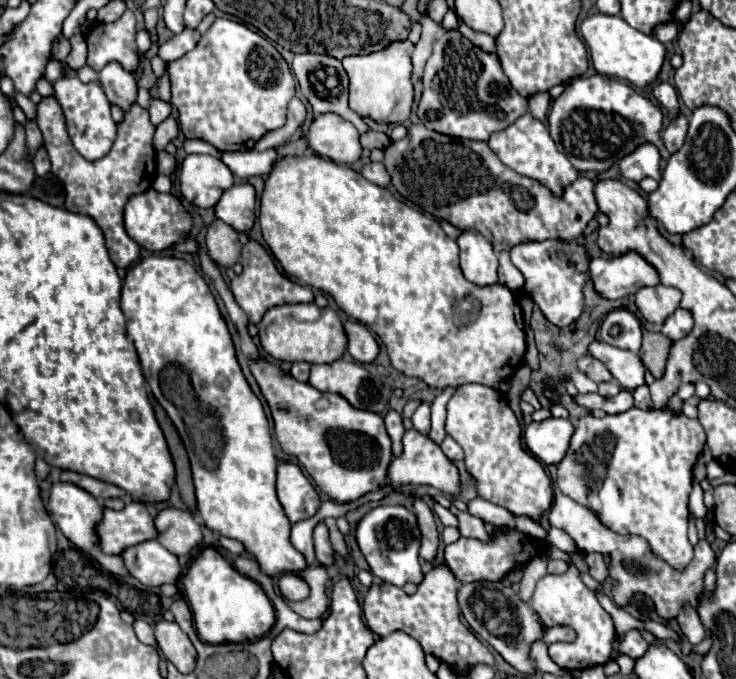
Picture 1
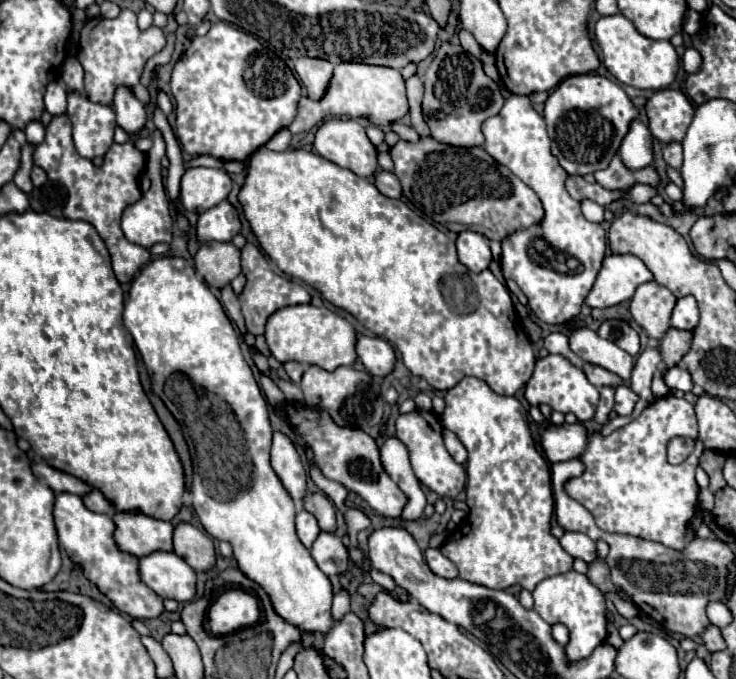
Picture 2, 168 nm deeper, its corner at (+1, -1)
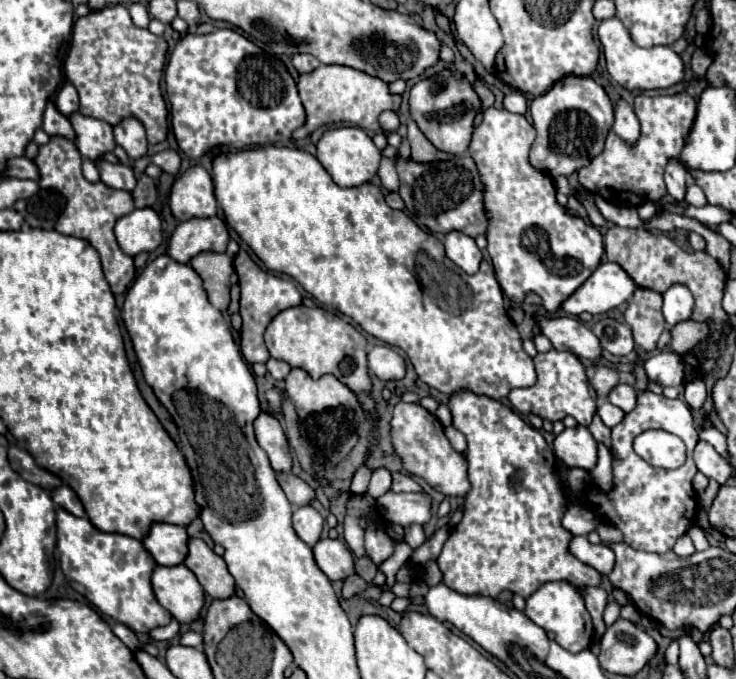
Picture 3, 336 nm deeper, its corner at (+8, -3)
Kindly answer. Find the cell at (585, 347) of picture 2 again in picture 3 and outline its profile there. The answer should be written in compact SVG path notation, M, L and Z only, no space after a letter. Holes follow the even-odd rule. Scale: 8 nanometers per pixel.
M538 317L542 333L552 341L558 351L570 351L580 359L598 361L602 357L602 347L598 337L582 325L578 319L570 317Z

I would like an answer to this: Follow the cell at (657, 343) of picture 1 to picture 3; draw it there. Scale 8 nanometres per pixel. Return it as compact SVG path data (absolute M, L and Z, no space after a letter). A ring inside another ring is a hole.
M682 321L670 329L670 349L678 355L688 353L692 347L696 347L706 335L708 335L708 325L706 323L696 323L696 321Z

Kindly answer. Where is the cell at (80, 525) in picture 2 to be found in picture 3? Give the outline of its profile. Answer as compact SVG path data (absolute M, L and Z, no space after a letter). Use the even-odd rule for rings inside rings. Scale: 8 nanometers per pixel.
M56 509L56 547L66 579L82 593L98 611L124 623L136 633L148 633L154 627L168 625L170 613L156 601L150 585L150 575L156 567L144 545L128 535L102 533L88 517L74 517L66 509Z

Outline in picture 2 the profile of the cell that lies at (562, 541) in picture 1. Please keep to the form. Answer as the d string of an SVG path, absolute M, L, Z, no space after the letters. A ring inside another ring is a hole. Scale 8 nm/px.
M567 531L561 539L561 547L573 555L575 559L583 559L585 563L591 563L597 559L597 549L595 549L595 541L591 541L585 533L571 533Z

